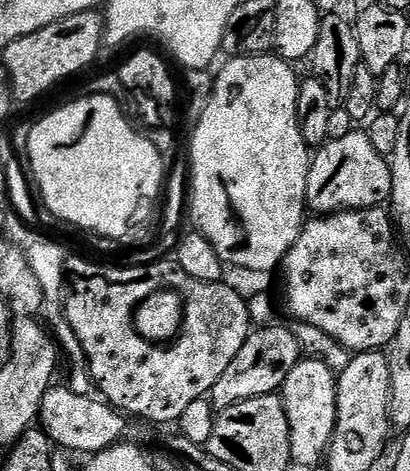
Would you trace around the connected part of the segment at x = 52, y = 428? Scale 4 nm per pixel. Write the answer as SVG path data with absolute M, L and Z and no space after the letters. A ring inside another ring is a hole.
M53 386L48 389L42 398L38 417L39 427L43 428L57 449L65 448L68 452L88 452L87 454L105 452L107 448L121 443L125 439L127 422L129 423L117 409L103 399L95 395L83 397L74 394L67 386Z

